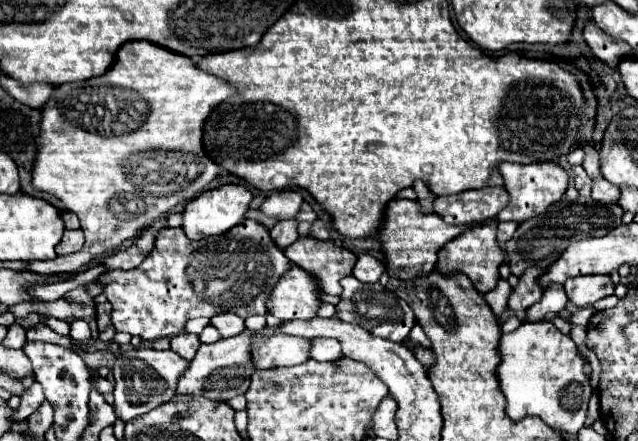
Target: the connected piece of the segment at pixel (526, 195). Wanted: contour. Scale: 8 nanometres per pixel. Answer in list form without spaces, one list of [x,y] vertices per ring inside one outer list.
[[[543,161],[543,163],[531,163],[531,165],[519,165],[519,163],[501,163],[499,173],[503,177],[503,185],[509,193],[509,205],[497,215],[497,221],[527,221],[535,215],[543,213],[551,203],[557,203],[567,189],[569,175],[565,169],[561,169],[557,163]]]

